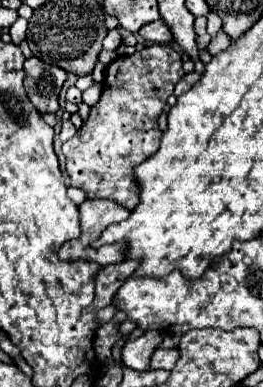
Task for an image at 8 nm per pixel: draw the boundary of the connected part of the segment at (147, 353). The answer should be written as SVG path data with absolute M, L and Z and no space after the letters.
M147 331L145 335L127 341L121 352L121 361L129 369L149 371L151 369L149 359L151 359L153 351L161 345L163 339L165 339L163 331Z

